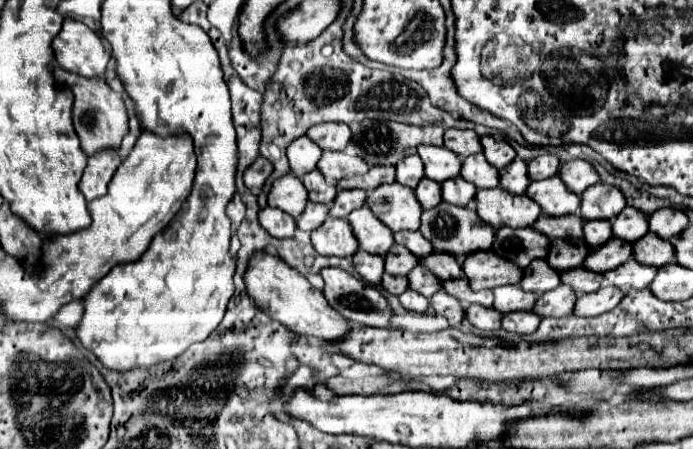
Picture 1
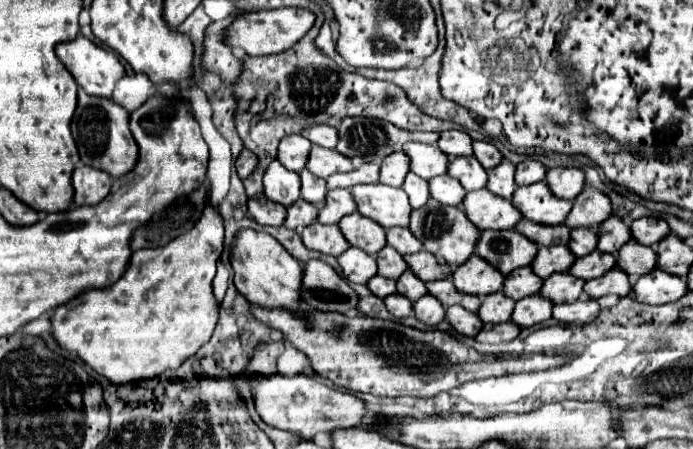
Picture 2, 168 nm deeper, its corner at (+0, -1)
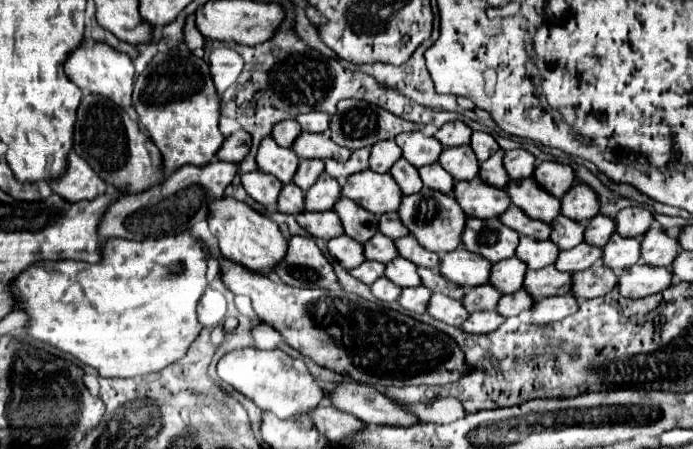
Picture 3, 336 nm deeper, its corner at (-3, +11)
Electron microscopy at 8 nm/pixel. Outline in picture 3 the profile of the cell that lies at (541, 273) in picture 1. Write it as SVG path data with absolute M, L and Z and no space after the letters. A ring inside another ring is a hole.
M517 258L501 260L493 264L493 272L489 274L489 284L495 284L495 288L503 294L511 294L521 290L523 278L525 278L525 264Z

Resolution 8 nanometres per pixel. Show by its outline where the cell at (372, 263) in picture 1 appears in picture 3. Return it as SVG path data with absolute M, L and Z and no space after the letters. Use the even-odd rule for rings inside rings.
M337 236L337 238L331 238L327 242L327 248L329 248L329 256L341 264L345 270L351 270L351 268L357 268L365 256L363 256L363 246L357 244L355 240L349 240L349 236Z

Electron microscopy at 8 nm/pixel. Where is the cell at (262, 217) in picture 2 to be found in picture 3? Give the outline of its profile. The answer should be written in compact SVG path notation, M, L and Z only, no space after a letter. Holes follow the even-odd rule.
M261 170L241 174L241 184L259 204L275 204L283 186L275 176L263 174Z

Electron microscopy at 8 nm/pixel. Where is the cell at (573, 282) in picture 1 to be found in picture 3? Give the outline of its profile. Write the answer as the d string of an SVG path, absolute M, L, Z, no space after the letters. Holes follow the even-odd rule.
M541 268L541 270L529 270L525 272L525 284L523 288L533 294L535 300L547 298L547 296L561 296L569 294L571 290L571 274L559 272L557 268Z

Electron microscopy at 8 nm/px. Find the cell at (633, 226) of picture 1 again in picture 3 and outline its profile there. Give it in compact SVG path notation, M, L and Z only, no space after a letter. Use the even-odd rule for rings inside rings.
M597 214L593 220L587 222L587 226L585 226L585 240L583 242L593 244L597 248L603 248L607 244L609 236L615 232L613 226L615 226L615 222L611 218Z

